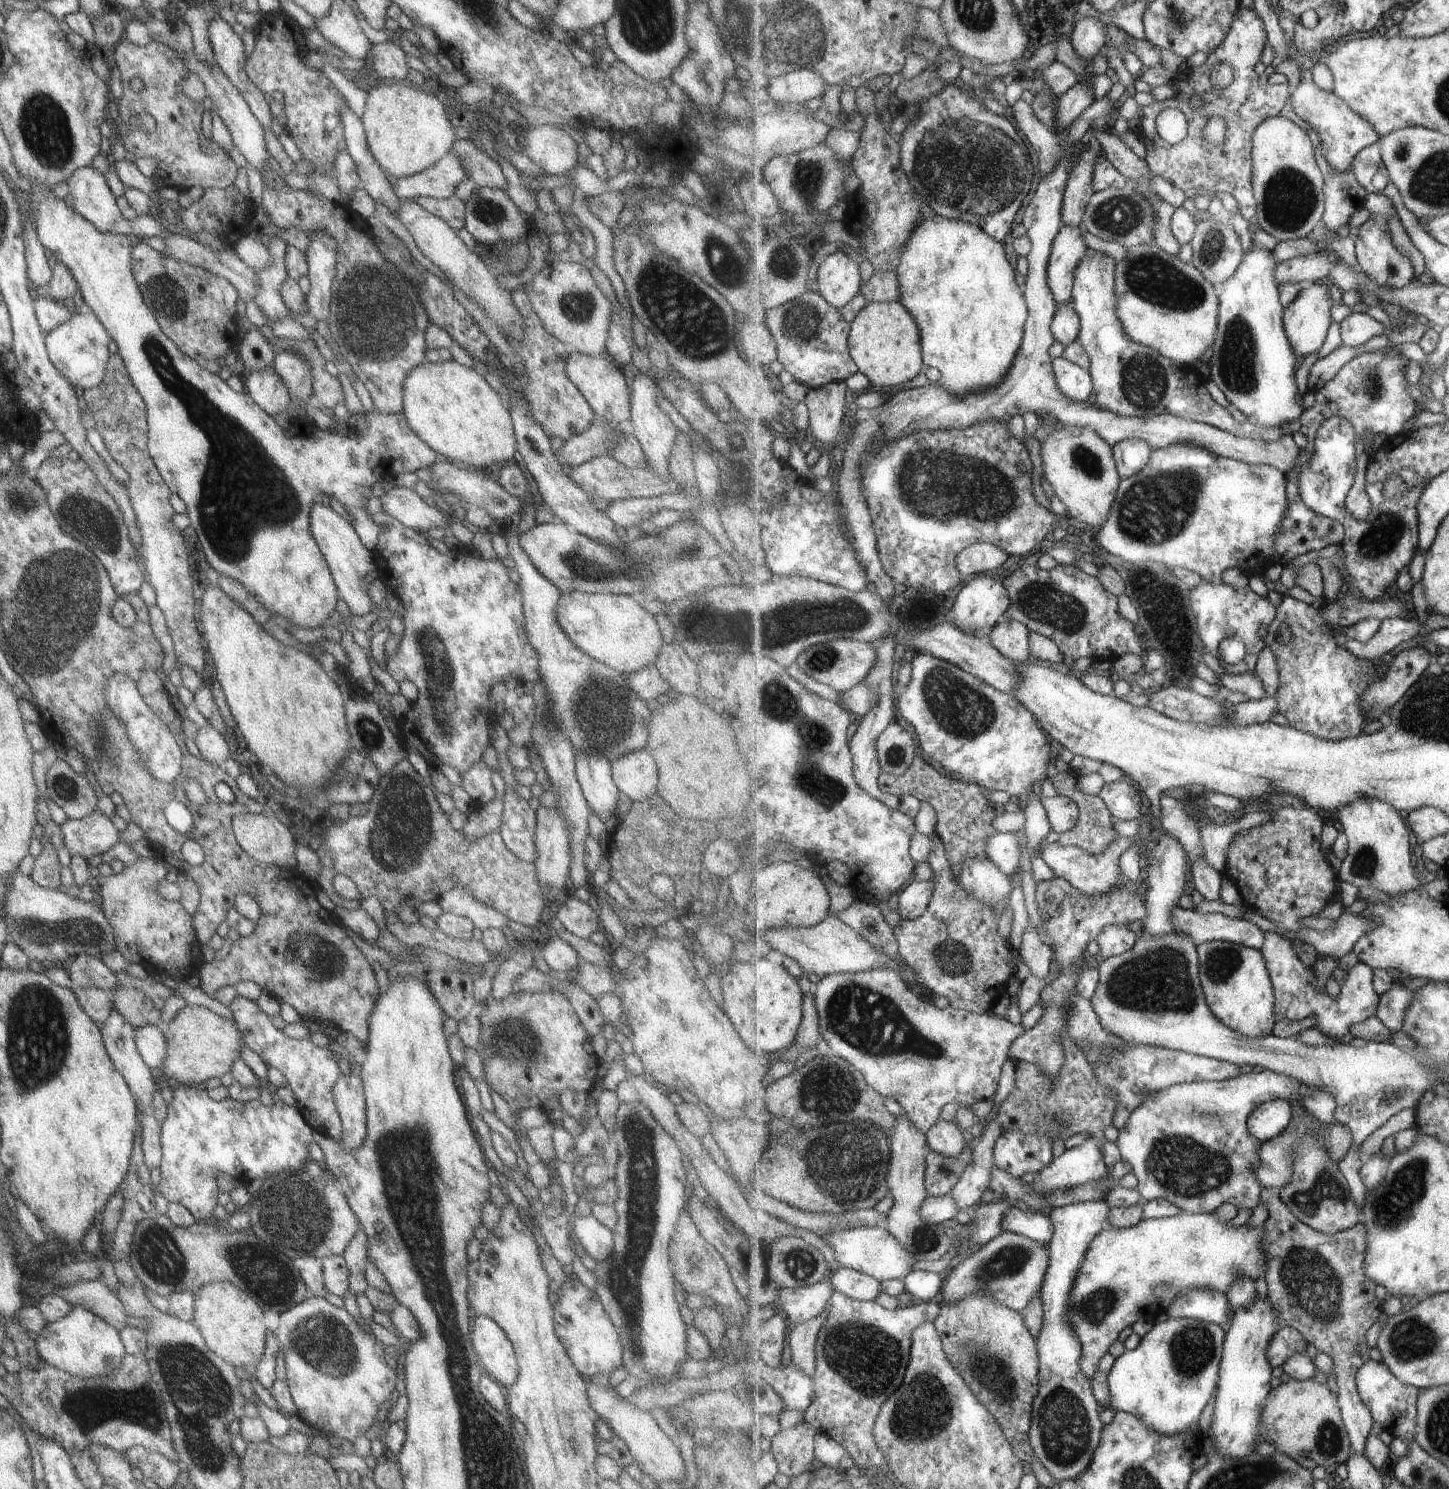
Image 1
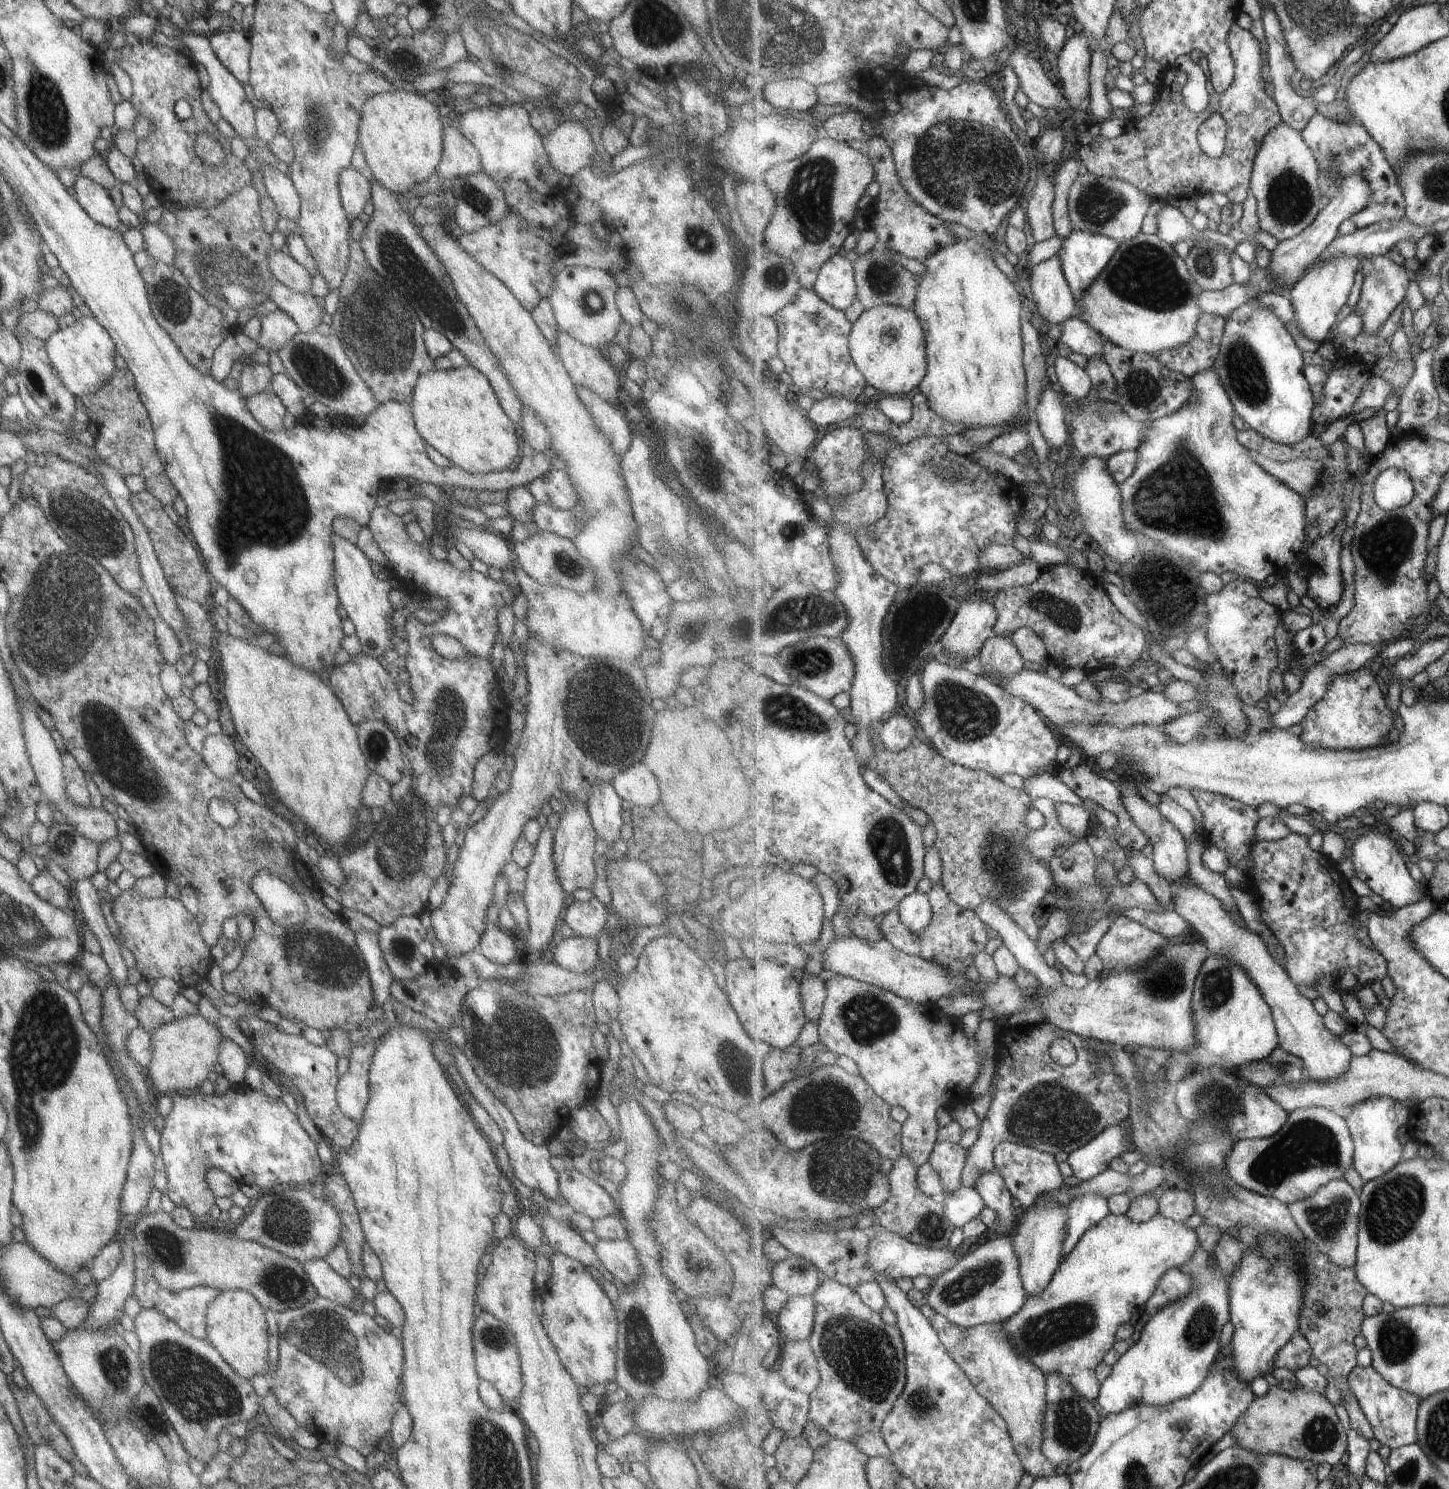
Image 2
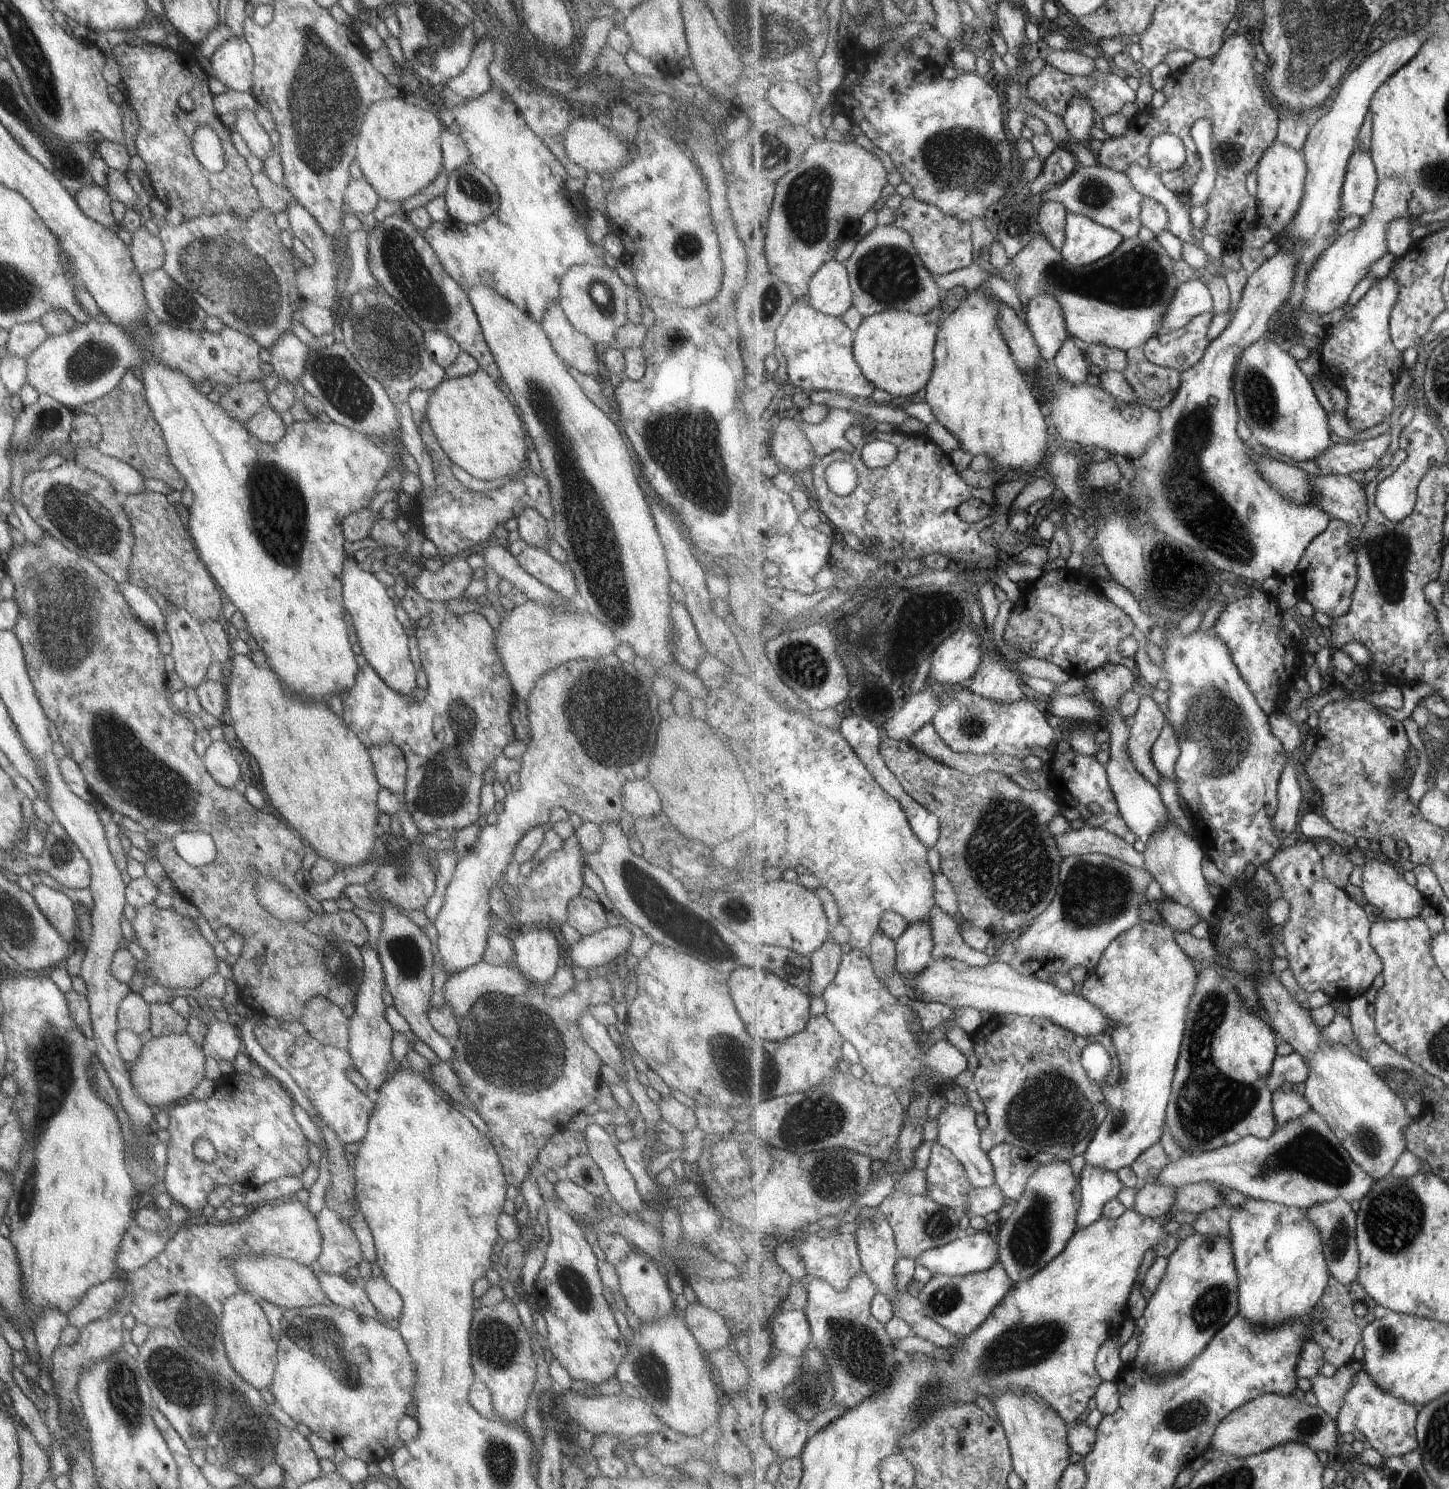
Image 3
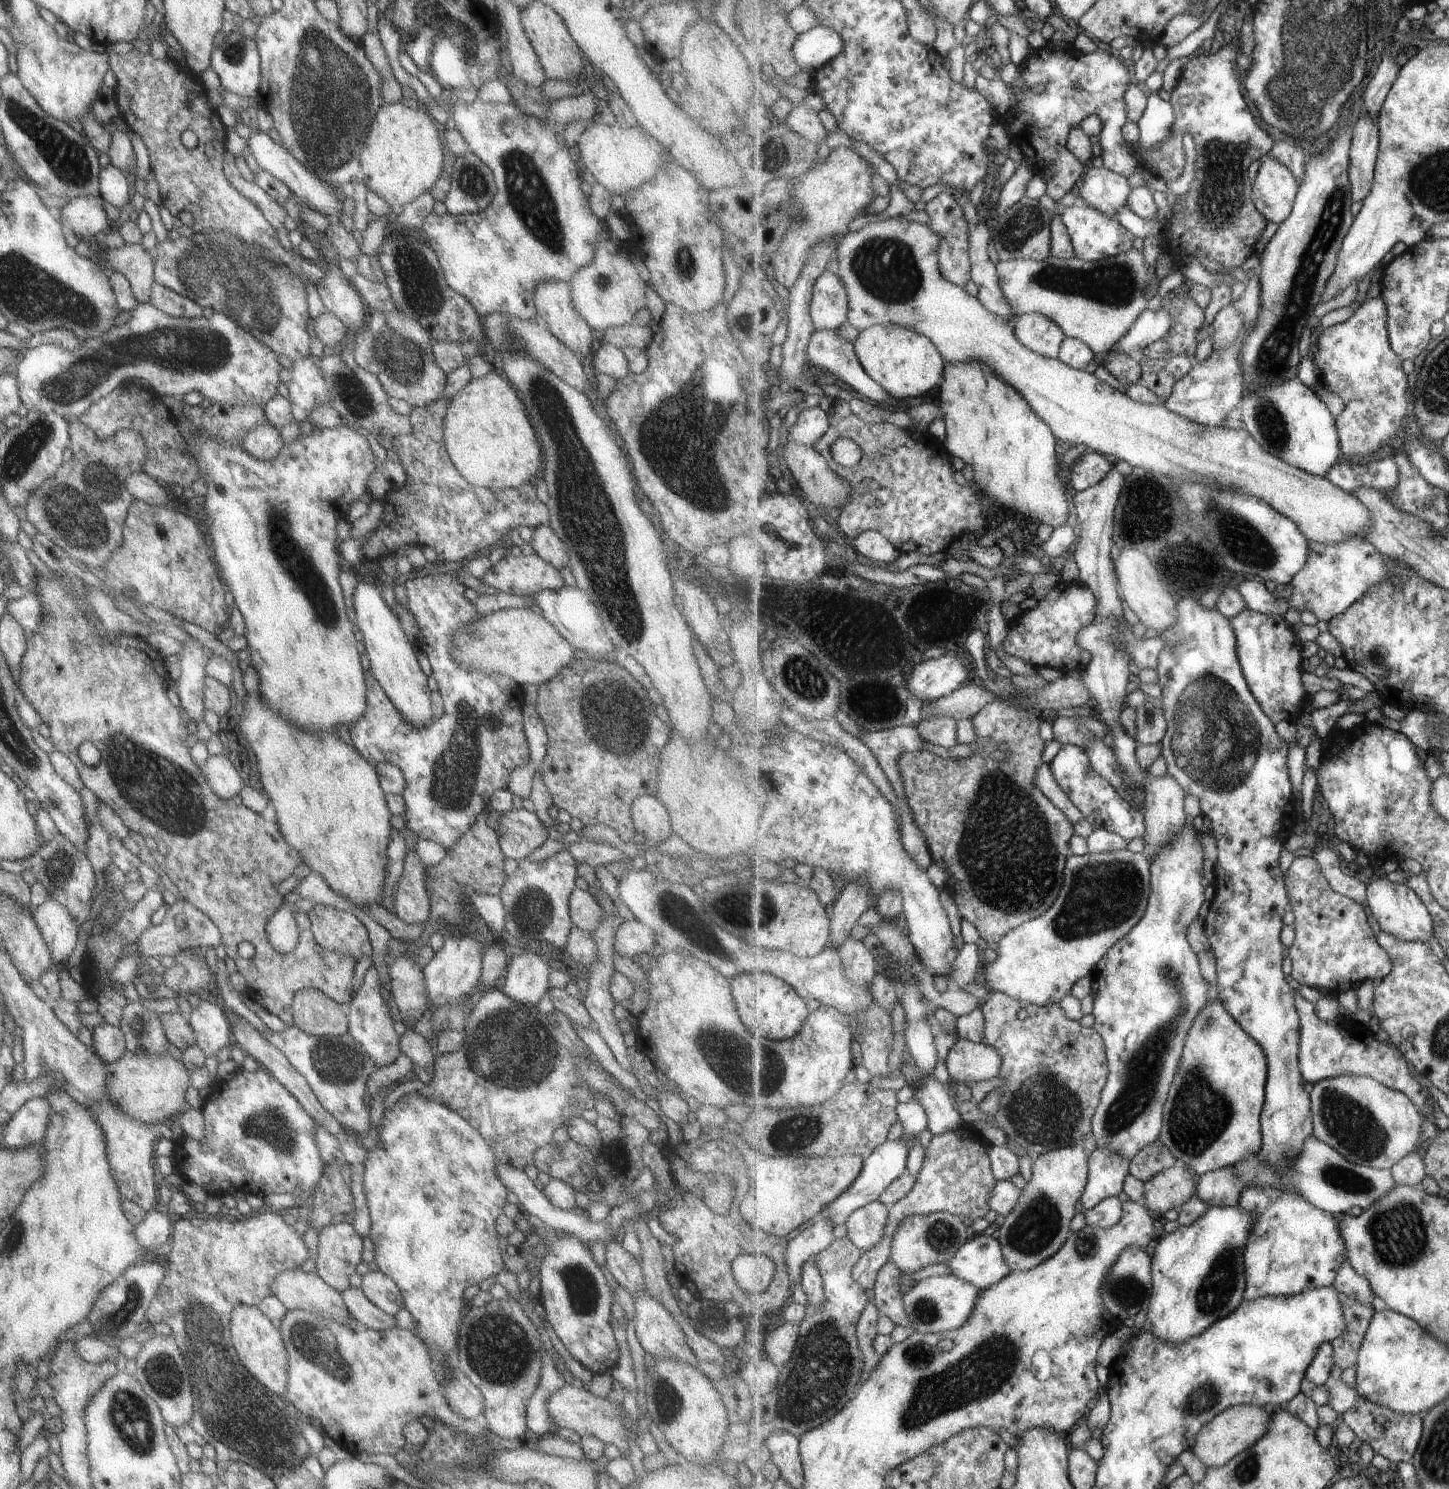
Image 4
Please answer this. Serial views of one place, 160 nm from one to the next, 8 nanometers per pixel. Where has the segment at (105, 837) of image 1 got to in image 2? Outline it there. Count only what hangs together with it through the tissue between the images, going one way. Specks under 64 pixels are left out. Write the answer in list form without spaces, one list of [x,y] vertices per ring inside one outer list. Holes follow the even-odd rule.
[[[66,822],[48,827],[46,845],[49,850],[46,858],[66,872],[71,882],[89,879],[96,871],[99,845],[81,836]]]

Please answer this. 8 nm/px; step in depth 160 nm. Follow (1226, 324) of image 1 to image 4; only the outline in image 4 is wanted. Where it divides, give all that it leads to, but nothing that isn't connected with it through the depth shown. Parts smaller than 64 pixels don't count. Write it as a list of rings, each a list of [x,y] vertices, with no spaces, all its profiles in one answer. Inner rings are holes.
[[[1293,379],[1245,394],[1241,402],[1241,422],[1242,427],[1270,453],[1298,469],[1327,478],[1333,466],[1343,460],[1340,433],[1336,416],[1331,417],[1329,406],[1311,389]]]

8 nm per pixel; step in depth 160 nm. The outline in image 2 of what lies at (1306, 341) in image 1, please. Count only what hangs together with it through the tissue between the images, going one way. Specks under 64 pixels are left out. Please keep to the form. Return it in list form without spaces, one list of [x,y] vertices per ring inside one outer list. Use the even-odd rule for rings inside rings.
[[[1337,255],[1323,259],[1318,265],[1309,269],[1303,278],[1289,292],[1295,309],[1298,327],[1311,340],[1323,344],[1327,334],[1337,322],[1341,308],[1347,304],[1349,294],[1357,282],[1357,274],[1363,270],[1365,255]]]

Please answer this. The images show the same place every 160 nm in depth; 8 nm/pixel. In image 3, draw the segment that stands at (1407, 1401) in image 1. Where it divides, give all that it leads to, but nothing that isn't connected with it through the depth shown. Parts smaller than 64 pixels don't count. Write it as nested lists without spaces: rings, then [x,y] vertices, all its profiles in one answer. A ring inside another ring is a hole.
[[[1365,1370],[1361,1371],[1353,1383],[1352,1389],[1347,1393],[1344,1407],[1341,1409],[1341,1414],[1336,1420],[1338,1432],[1341,1435],[1351,1433],[1353,1430],[1359,1430],[1368,1439],[1368,1445],[1373,1447],[1381,1454],[1384,1461],[1390,1459],[1392,1456],[1405,1456],[1408,1452],[1417,1451],[1419,1448],[1419,1441],[1417,1436],[1416,1424],[1418,1421],[1418,1414],[1420,1408],[1414,1404],[1408,1403],[1403,1399],[1394,1397],[1390,1392],[1383,1390],[1373,1378],[1368,1375]]]

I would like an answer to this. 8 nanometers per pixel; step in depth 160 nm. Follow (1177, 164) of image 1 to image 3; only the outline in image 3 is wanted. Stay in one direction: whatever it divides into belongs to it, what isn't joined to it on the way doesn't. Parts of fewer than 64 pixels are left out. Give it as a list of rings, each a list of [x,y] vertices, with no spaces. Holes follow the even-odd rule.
[[[1231,35],[1221,47],[1219,53],[1207,64],[1212,64],[1209,74],[1195,74],[1195,64],[1182,67],[1171,73],[1167,86],[1163,92],[1166,103],[1159,109],[1147,108],[1139,112],[1137,126],[1129,128],[1121,138],[1109,137],[1102,143],[1096,159],[1102,165],[1116,171],[1125,172],[1133,165],[1143,168],[1152,166],[1148,152],[1152,140],[1163,133],[1180,136],[1185,143],[1187,160],[1175,172],[1159,171],[1159,178],[1177,195],[1187,195],[1196,182],[1197,174],[1201,170],[1202,161],[1196,145],[1192,140],[1191,129],[1194,122],[1207,119],[1213,123],[1212,142],[1218,175],[1215,189],[1209,197],[1205,208],[1208,219],[1205,221],[1203,234],[1217,237],[1225,248],[1234,248],[1242,251],[1245,233],[1251,227],[1260,224],[1258,200],[1247,188],[1249,172],[1260,163],[1265,151],[1275,143],[1278,137],[1280,116],[1277,115],[1277,106],[1263,86],[1255,80],[1253,62],[1257,60],[1255,50],[1251,46],[1250,35]]]

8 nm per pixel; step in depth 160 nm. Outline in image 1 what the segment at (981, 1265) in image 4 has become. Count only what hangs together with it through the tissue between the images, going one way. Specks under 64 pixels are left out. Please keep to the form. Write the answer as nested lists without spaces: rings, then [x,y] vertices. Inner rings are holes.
[[[885,1225],[843,1229],[822,1237],[822,1239],[825,1239],[835,1249],[837,1258],[845,1267],[864,1272],[878,1281],[904,1279],[915,1266],[915,1255],[904,1247],[903,1243],[894,1234],[891,1234]]]

